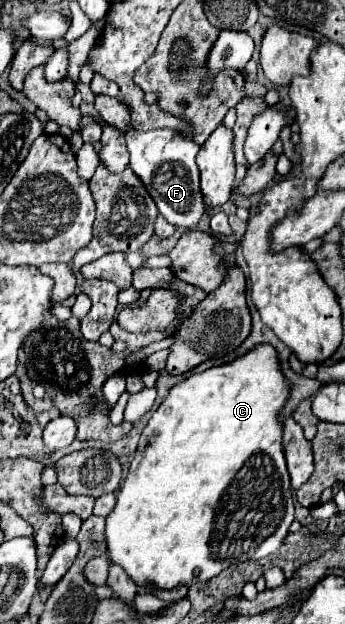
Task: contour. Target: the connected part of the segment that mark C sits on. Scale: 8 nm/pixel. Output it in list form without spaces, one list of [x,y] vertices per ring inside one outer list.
[[[261,344],[261,346],[253,348],[251,352],[247,352],[245,356],[237,358],[231,364],[215,366],[215,368],[209,368],[201,374],[193,374],[185,382],[171,388],[167,400],[157,408],[157,412],[151,416],[149,424],[143,428],[137,454],[131,462],[127,478],[123,480],[123,486],[119,488],[115,508],[107,516],[107,524],[105,524],[105,540],[107,540],[109,560],[113,564],[121,566],[137,586],[143,586],[145,590],[171,590],[179,584],[191,586],[197,582],[207,582],[213,576],[217,576],[219,572],[223,572],[225,568],[229,568],[231,564],[267,558],[283,546],[283,540],[285,540],[289,526],[293,522],[293,498],[291,498],[285,456],[283,456],[283,448],[281,448],[281,432],[283,432],[281,428],[283,426],[279,422],[279,412],[281,412],[287,396],[289,396],[289,384],[279,368],[277,352],[269,344]]]

